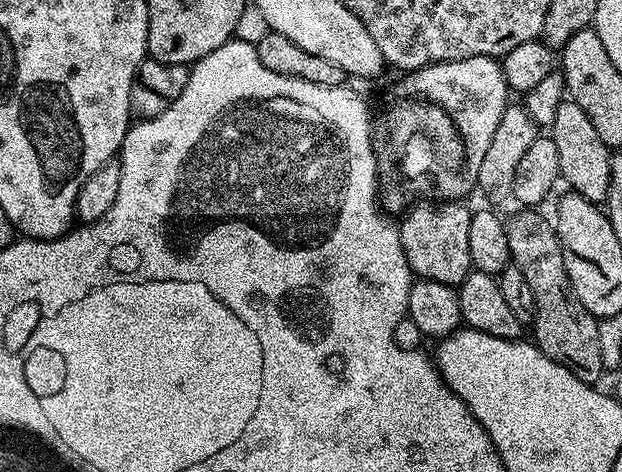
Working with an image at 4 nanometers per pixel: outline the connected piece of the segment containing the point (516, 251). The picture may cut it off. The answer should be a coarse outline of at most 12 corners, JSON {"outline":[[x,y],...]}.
{"outline":[[506,221],[534,291],[534,343],[589,383],[606,373],[600,321],[574,295],[553,222]]}

